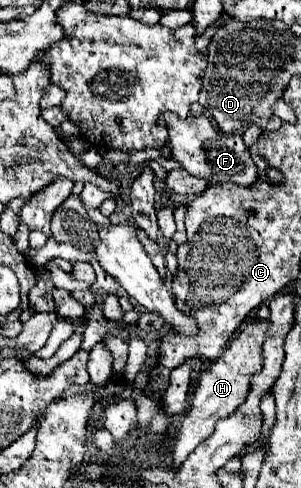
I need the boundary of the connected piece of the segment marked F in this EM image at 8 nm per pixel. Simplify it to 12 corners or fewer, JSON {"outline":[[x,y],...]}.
{"outline":[[164,114],[172,158],[192,176],[260,178],[242,136],[204,114]]}

